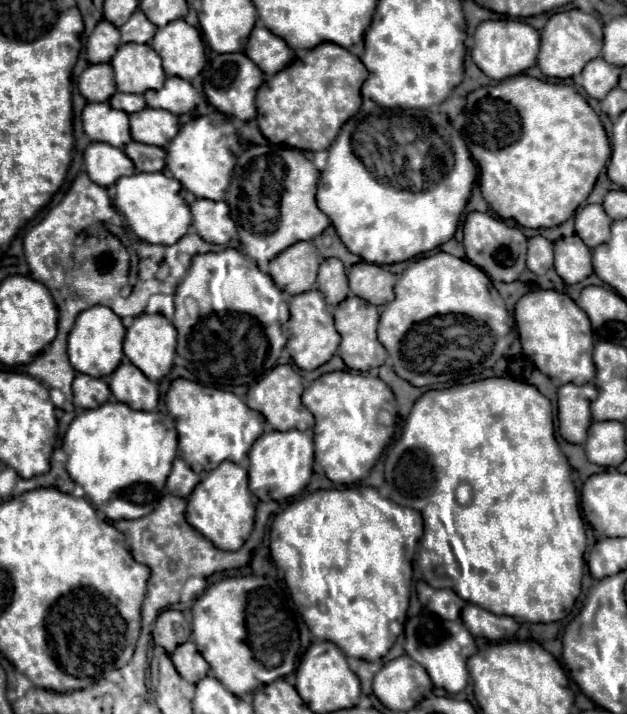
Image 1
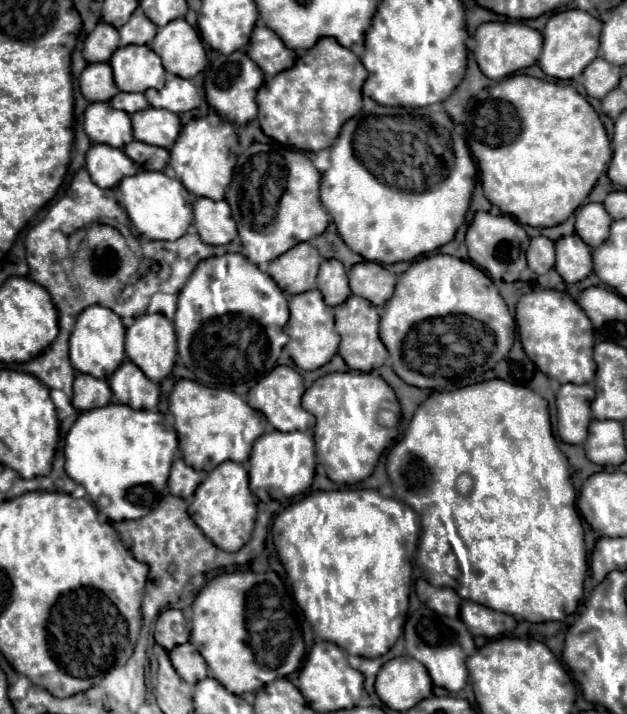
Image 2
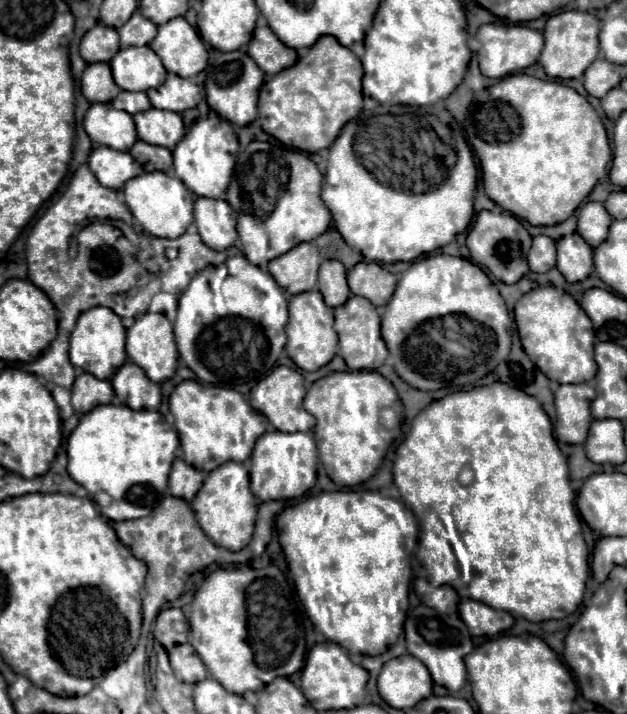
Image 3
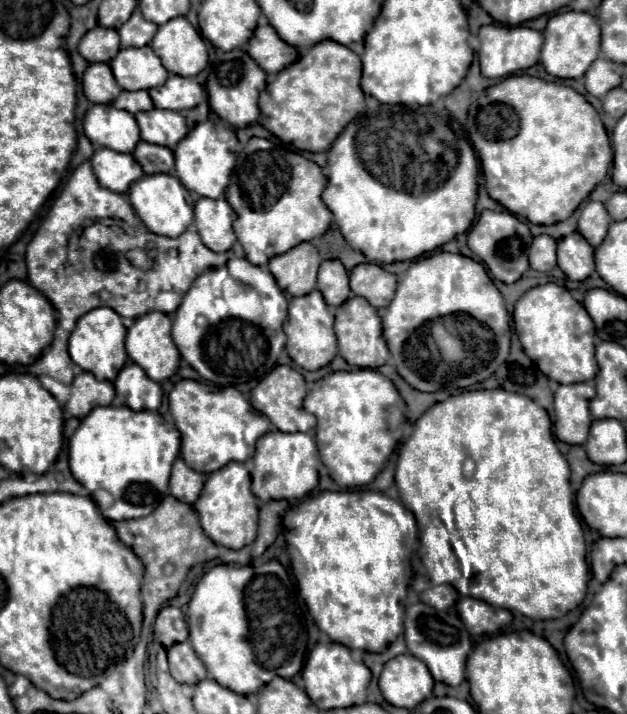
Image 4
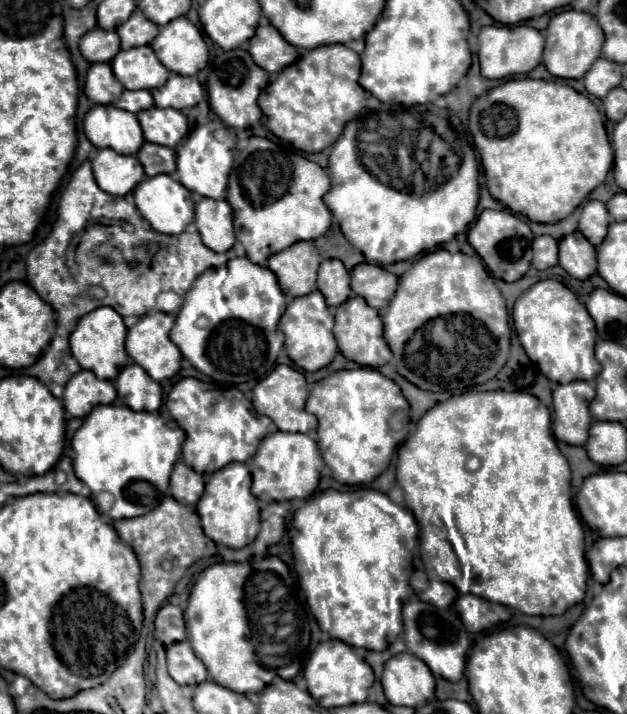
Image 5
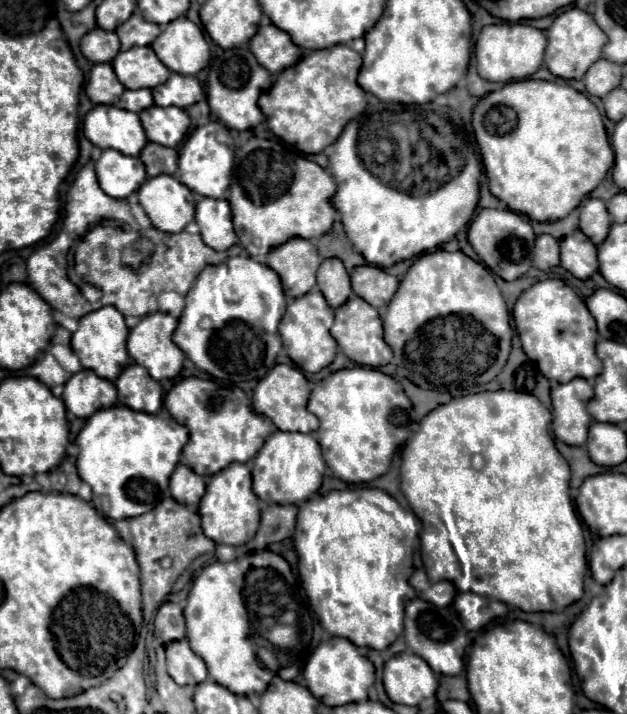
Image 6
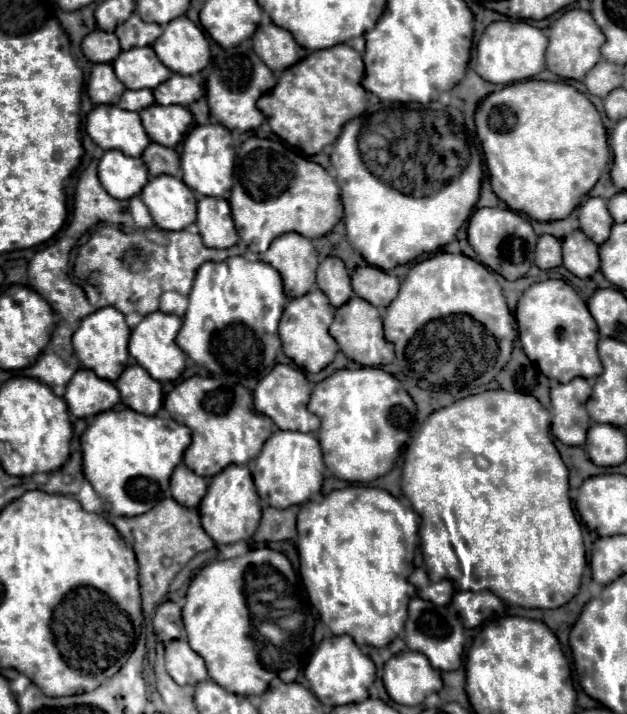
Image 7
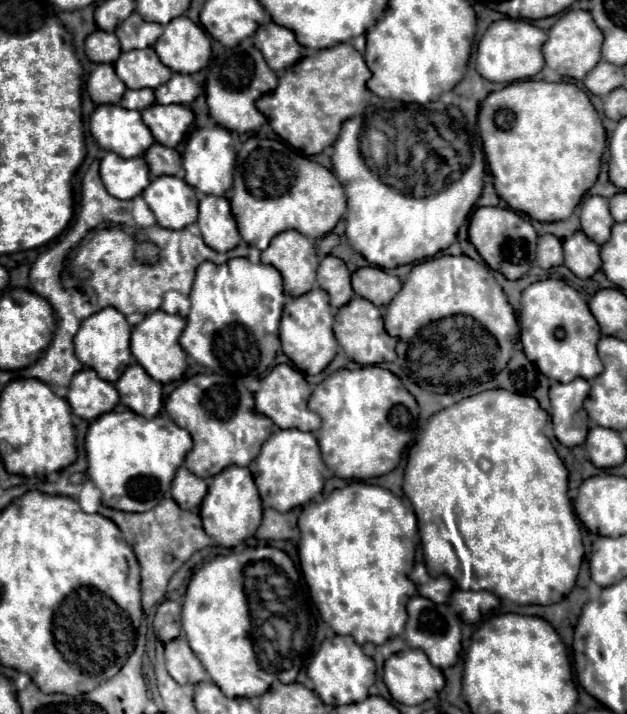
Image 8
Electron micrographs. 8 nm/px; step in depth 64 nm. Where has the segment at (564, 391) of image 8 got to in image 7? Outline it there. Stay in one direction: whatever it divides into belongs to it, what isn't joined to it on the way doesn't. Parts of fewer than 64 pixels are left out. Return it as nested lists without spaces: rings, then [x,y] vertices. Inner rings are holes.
[[[574,378],[568,384],[554,384],[550,388],[552,398],[552,434],[568,444],[582,446],[590,426],[590,416],[584,408],[584,400],[592,394],[592,386],[584,378]]]

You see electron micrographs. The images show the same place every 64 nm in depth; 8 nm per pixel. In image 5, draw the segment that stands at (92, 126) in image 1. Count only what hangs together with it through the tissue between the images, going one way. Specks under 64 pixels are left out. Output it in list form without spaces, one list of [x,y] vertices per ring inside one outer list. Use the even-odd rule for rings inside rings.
[[[94,106],[84,118],[86,138],[96,148],[116,148],[116,152],[136,154],[144,136],[136,114],[116,106]]]

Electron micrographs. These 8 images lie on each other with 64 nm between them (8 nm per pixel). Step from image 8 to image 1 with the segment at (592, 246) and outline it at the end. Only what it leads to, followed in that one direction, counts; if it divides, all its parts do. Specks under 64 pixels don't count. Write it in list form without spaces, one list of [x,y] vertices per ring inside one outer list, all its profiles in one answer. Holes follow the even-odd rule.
[[[560,238],[554,242],[554,268],[566,284],[582,282],[592,274],[590,248],[578,238]]]

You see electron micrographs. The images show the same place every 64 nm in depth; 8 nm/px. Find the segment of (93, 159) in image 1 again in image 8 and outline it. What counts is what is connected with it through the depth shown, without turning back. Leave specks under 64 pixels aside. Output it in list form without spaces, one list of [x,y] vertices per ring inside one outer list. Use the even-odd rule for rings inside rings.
[[[108,152],[100,162],[100,178],[106,190],[118,200],[132,200],[150,184],[148,164],[144,158],[120,158]]]

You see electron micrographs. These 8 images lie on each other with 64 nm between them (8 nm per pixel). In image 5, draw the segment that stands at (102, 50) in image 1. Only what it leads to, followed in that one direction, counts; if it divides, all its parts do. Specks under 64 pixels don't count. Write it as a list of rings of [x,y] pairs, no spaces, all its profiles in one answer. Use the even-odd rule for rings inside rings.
[[[94,28],[80,40],[80,52],[88,62],[110,62],[120,50],[120,38],[114,30]]]

